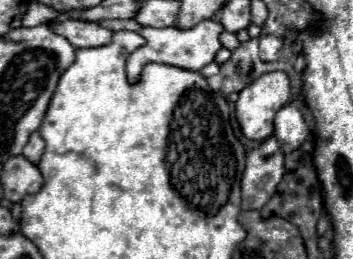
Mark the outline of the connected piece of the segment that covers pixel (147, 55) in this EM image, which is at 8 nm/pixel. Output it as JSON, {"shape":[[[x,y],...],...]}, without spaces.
{"shape":[[[212,18],[198,22],[196,26],[182,30],[176,26],[168,26],[168,28],[144,28],[140,24],[136,24],[136,20],[102,20],[98,22],[100,26],[108,28],[108,30],[134,30],[138,34],[142,34],[146,38],[146,44],[142,48],[138,48],[136,52],[132,52],[128,56],[126,62],[126,70],[128,70],[128,80],[134,82],[138,80],[142,66],[148,62],[160,62],[160,64],[170,64],[170,66],[178,66],[178,68],[186,68],[186,70],[202,70],[206,64],[210,64],[216,56],[216,52],[222,48],[220,44],[220,34],[224,32],[224,26]]]}

